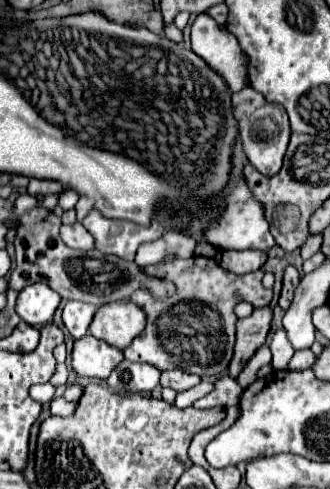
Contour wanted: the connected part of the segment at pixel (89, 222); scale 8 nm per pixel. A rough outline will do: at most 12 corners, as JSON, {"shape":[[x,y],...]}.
{"shape":[[92,209],[82,225],[100,253],[134,261],[144,241],[164,235],[154,221],[140,227],[102,217]]}

